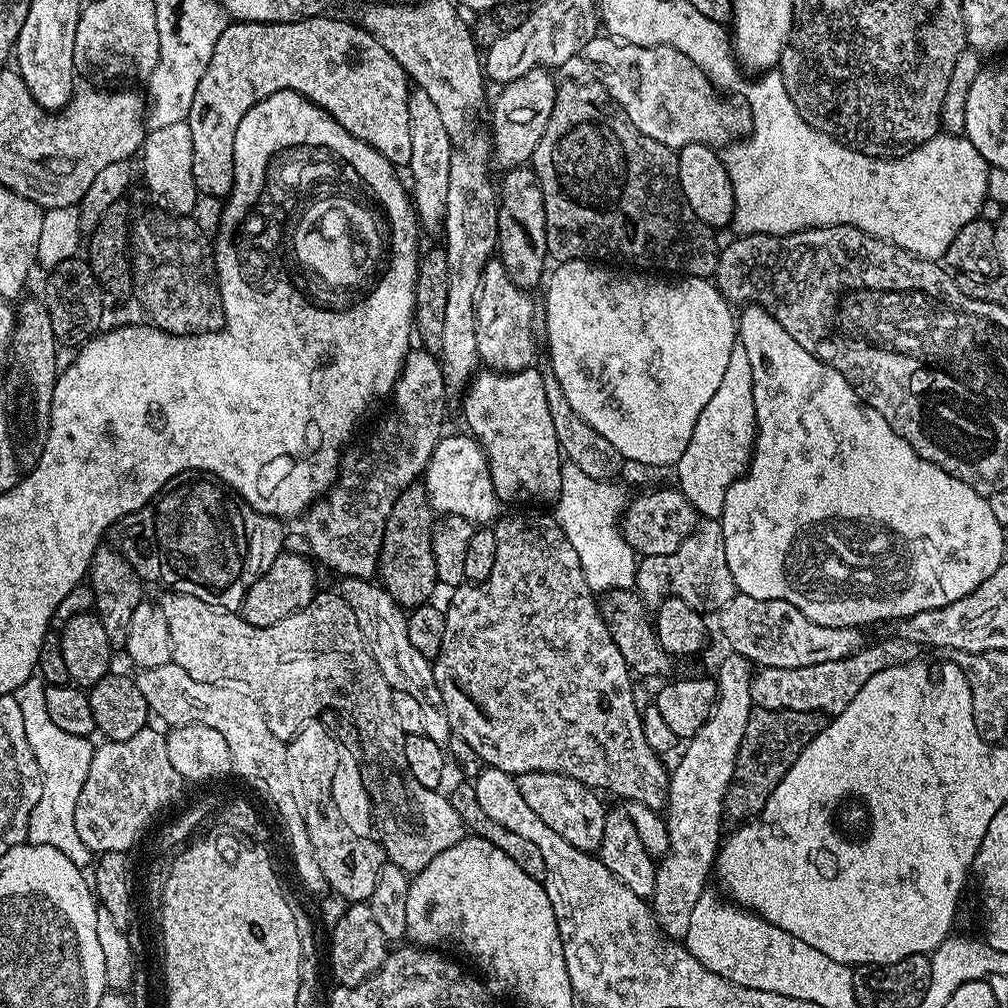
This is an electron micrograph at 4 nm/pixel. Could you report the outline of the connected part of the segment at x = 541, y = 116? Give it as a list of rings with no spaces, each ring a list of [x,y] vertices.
[[[541,67],[530,70],[526,74],[522,74],[522,78],[514,78],[514,82],[503,85],[499,89],[500,92],[496,96],[496,101],[492,104],[492,152],[490,148],[490,156],[497,160],[501,164],[501,169],[507,170],[509,168],[523,168],[529,163],[534,154],[534,150],[538,146],[538,142],[542,142],[542,134],[546,134],[546,122],[550,122],[550,114],[554,110],[554,102],[556,101],[556,90],[558,87],[557,81],[552,81],[553,73],[551,71],[545,70]]]

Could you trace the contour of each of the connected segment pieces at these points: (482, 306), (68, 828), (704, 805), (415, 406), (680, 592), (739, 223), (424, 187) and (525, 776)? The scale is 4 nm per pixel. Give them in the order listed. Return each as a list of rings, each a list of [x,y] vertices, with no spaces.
[[[498,258],[489,260],[482,270],[480,289],[476,295],[476,333],[478,354],[481,361],[495,372],[520,372],[533,363],[532,360],[532,300],[525,289],[510,282],[506,266]]]
[[[34,674],[14,693],[18,702],[18,710],[22,710],[22,722],[26,725],[26,742],[30,742],[30,750],[34,750],[34,758],[42,774],[42,798],[38,798],[38,806],[30,814],[28,823],[29,844],[54,846],[54,850],[62,850],[70,862],[74,862],[84,870],[93,863],[94,853],[78,838],[77,827],[74,826],[74,808],[83,783],[90,772],[90,764],[94,744],[87,736],[66,734],[50,718],[46,711],[46,685],[39,674]]]
[[[733,652],[726,653],[727,655],[723,658],[720,668],[718,670],[718,674],[716,673],[716,681],[718,686],[718,695],[716,697],[716,701],[712,708],[712,712],[709,715],[708,719],[700,726],[700,728],[695,732],[693,737],[689,739],[685,743],[685,750],[676,766],[673,767],[671,774],[669,775],[668,781],[668,799],[666,801],[666,828],[664,828],[665,835],[669,838],[669,851],[668,853],[659,861],[656,869],[655,876],[655,890],[654,894],[650,898],[650,907],[652,910],[652,915],[656,920],[657,926],[660,928],[660,932],[663,933],[664,936],[667,936],[668,939],[671,940],[679,940],[683,941],[684,937],[688,930],[690,930],[691,923],[691,911],[694,910],[694,905],[698,902],[698,898],[706,891],[708,882],[715,869],[716,855],[719,852],[719,847],[722,843],[722,832],[720,836],[720,822],[722,818],[724,819],[724,800],[725,794],[728,793],[728,788],[732,783],[733,774],[736,772],[736,762],[737,762],[737,754],[738,750],[741,748],[742,738],[746,734],[746,726],[748,725],[748,716],[752,713],[752,709],[754,707],[752,703],[752,695],[750,694],[750,682],[752,681],[752,674],[754,671],[753,665],[746,659],[746,657],[742,655],[738,655]]]
[[[409,351],[408,357],[404,359],[400,377],[396,380],[396,387],[390,393],[392,413],[385,418],[384,425],[365,444],[353,443],[341,455],[340,471],[336,481],[325,495],[303,513],[304,540],[309,548],[307,551],[317,561],[320,559],[330,571],[337,572],[337,577],[357,576],[363,580],[372,580],[377,575],[378,570],[372,567],[372,560],[380,563],[384,519],[390,514],[392,503],[396,501],[400,491],[417,483],[431,462],[435,446],[442,437],[440,427],[444,424],[444,396],[446,397],[446,389],[439,359],[431,352]]]
[[[704,518],[688,538],[669,556],[646,556],[636,566],[635,591],[639,592],[645,604],[655,606],[666,596],[682,598],[690,606],[701,610],[725,608],[738,595],[734,574],[730,574],[730,566],[726,563],[726,542],[722,538],[722,526],[719,519]]]
[[[769,70],[755,78],[748,78],[744,84],[744,96],[748,99],[746,107],[752,116],[752,131],[748,133],[746,138],[741,138],[727,145],[722,152],[722,159],[732,183],[734,196],[732,224],[734,228],[737,228],[735,230],[737,233],[758,236],[790,236],[793,232],[805,232],[807,228],[831,228],[834,224],[849,224],[851,228],[857,228],[874,238],[892,244],[896,248],[911,252],[912,255],[919,256],[921,260],[936,262],[946,254],[954,234],[958,234],[958,230],[962,230],[962,226],[966,226],[966,222],[977,219],[983,213],[984,201],[990,196],[990,192],[988,192],[990,165],[986,162],[986,158],[982,158],[982,154],[978,154],[978,150],[974,150],[974,146],[963,134],[938,134],[927,140],[922,146],[903,153],[899,158],[868,156],[864,152],[849,148],[846,144],[841,144],[833,136],[827,136],[824,132],[818,132],[811,128],[802,118],[802,114],[798,114],[798,106],[794,106],[779,70]]]
[[[413,87],[408,93],[408,109],[410,110],[410,162],[407,171],[412,171],[410,180],[410,198],[418,224],[425,233],[439,233],[444,226],[446,214],[446,190],[450,190],[450,158],[454,151],[454,141],[446,134],[446,126],[442,122],[434,101],[426,94],[426,90]]]
[[[521,772],[515,782],[522,798],[526,798],[526,806],[530,806],[554,834],[566,838],[570,846],[583,852],[595,853],[599,849],[602,830],[606,830],[606,807],[593,789],[560,772]]]

